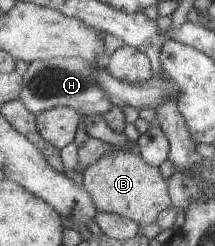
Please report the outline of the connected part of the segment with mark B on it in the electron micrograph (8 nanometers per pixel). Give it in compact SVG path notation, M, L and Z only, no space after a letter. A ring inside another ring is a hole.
M125 149L104 154L96 164L88 167L83 173L83 186L89 190L99 212L117 213L140 226L157 223L158 216L174 206L161 168L148 164L141 155Z

